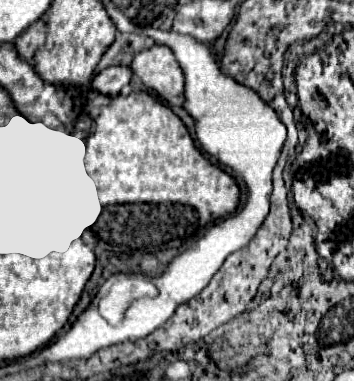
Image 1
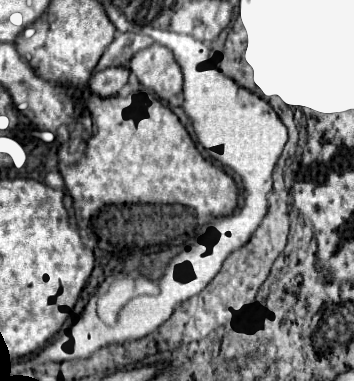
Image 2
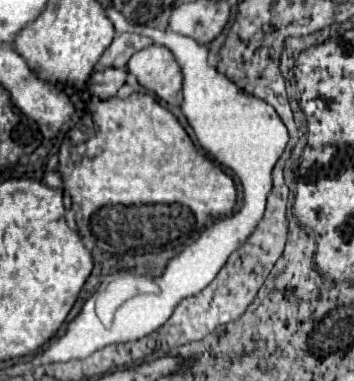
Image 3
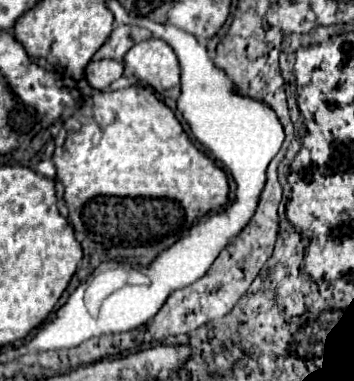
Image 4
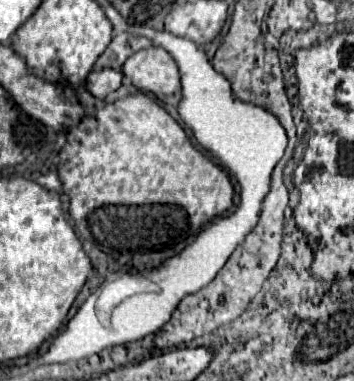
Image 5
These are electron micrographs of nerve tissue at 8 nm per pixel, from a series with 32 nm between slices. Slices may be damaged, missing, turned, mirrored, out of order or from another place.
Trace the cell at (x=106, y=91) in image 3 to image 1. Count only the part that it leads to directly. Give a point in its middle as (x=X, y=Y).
(x=109, y=82)

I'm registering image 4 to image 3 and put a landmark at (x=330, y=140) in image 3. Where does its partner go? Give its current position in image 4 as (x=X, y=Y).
(x=326, y=140)

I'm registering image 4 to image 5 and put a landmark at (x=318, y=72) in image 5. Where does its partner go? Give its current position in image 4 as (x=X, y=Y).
(x=317, y=72)

